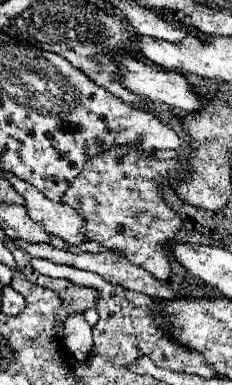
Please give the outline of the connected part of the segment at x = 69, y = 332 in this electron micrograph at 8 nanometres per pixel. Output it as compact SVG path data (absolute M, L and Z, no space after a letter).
M72 312L64 324L64 346L76 360L86 360L92 352L92 326L86 322L84 312Z

